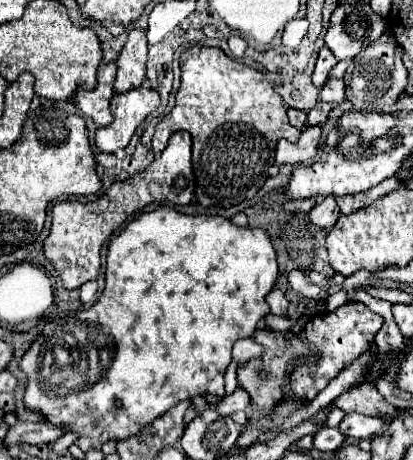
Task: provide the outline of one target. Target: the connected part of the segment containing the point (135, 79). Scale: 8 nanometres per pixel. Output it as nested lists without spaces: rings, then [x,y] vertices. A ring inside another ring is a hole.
[[[135,28],[129,32],[129,38],[117,58],[117,78],[115,78],[117,94],[129,92],[143,84],[145,62],[147,62],[147,38],[143,30]]]

